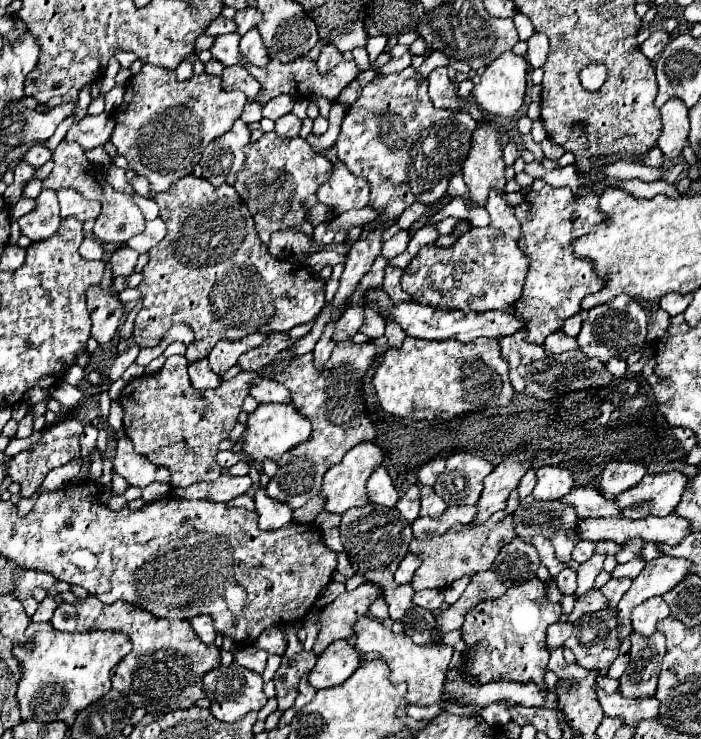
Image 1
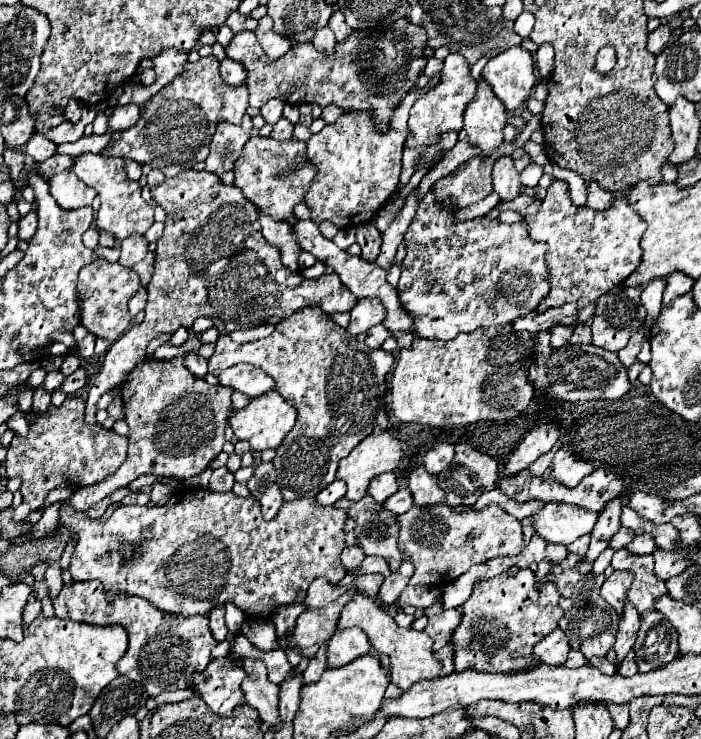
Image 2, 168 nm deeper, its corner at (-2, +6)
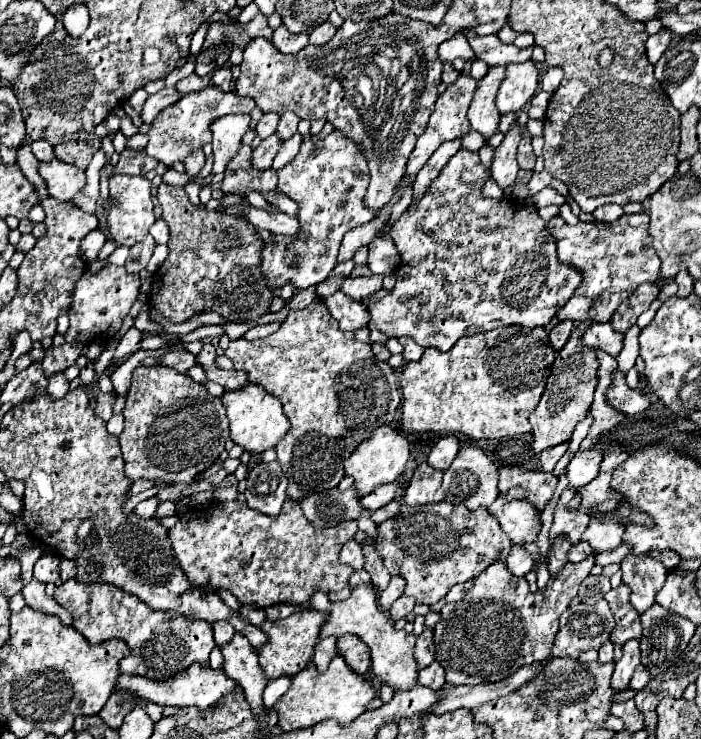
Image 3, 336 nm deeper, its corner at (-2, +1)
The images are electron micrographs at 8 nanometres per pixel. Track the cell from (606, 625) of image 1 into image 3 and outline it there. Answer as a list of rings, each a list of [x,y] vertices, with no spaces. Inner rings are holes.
[[[600,600],[592,606],[570,606],[560,616],[560,630],[552,646],[552,656],[578,658],[590,648],[600,650],[600,646],[610,640],[614,626],[616,622],[606,600]]]

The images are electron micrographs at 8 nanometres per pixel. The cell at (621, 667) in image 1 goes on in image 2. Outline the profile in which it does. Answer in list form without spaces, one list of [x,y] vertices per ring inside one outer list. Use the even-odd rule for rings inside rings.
[[[633,650],[626,655],[626,661],[622,661],[622,665],[618,667],[618,673],[620,675],[626,675],[626,677],[632,677],[638,673],[638,667],[636,667],[636,654]]]

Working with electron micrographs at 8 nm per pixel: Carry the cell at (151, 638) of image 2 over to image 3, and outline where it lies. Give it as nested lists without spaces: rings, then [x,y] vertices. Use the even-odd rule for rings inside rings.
[[[70,578],[56,588],[54,600],[72,614],[72,626],[82,632],[88,642],[118,638],[128,644],[130,656],[120,660],[122,674],[136,674],[164,682],[184,672],[194,662],[208,666],[208,654],[214,648],[212,624],[208,622],[188,620],[176,612],[154,612],[136,596],[124,594],[110,582],[86,584]]]

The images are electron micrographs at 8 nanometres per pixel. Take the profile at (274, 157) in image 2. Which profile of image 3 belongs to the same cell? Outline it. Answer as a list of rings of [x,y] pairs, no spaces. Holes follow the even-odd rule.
[[[242,144],[236,158],[224,170],[224,180],[220,190],[226,194],[238,194],[238,196],[244,196],[250,190],[256,190],[262,196],[266,196],[268,192],[276,192],[276,194],[280,192],[276,184],[278,184],[276,170],[274,168],[256,170],[252,166],[252,148],[248,144]]]

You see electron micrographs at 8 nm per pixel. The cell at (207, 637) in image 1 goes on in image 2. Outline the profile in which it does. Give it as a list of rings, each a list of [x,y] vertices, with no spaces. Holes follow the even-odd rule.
[[[224,607],[212,609],[212,613],[208,617],[210,617],[210,629],[212,629],[214,639],[224,641],[226,635],[228,635],[228,629],[226,629],[226,623],[224,623]]]

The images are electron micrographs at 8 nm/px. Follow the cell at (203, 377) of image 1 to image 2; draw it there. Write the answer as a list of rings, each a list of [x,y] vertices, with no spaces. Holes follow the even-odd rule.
[[[186,353],[186,355],[184,355],[184,363],[186,363],[186,367],[188,367],[194,375],[204,377],[204,375],[208,373],[208,361],[206,361],[204,357],[196,355],[196,353]]]

